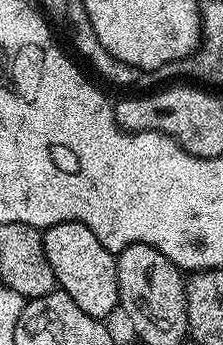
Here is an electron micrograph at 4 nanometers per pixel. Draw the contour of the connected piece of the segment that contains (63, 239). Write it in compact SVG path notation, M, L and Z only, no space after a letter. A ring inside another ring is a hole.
M58 222L46 227L42 231L43 247L45 248L45 260L49 260L49 268L53 268L53 276L60 291L64 290L66 297L81 312L100 320L107 320L111 313L119 310L119 268L117 258L112 251L107 249L97 236L85 224L80 222Z

